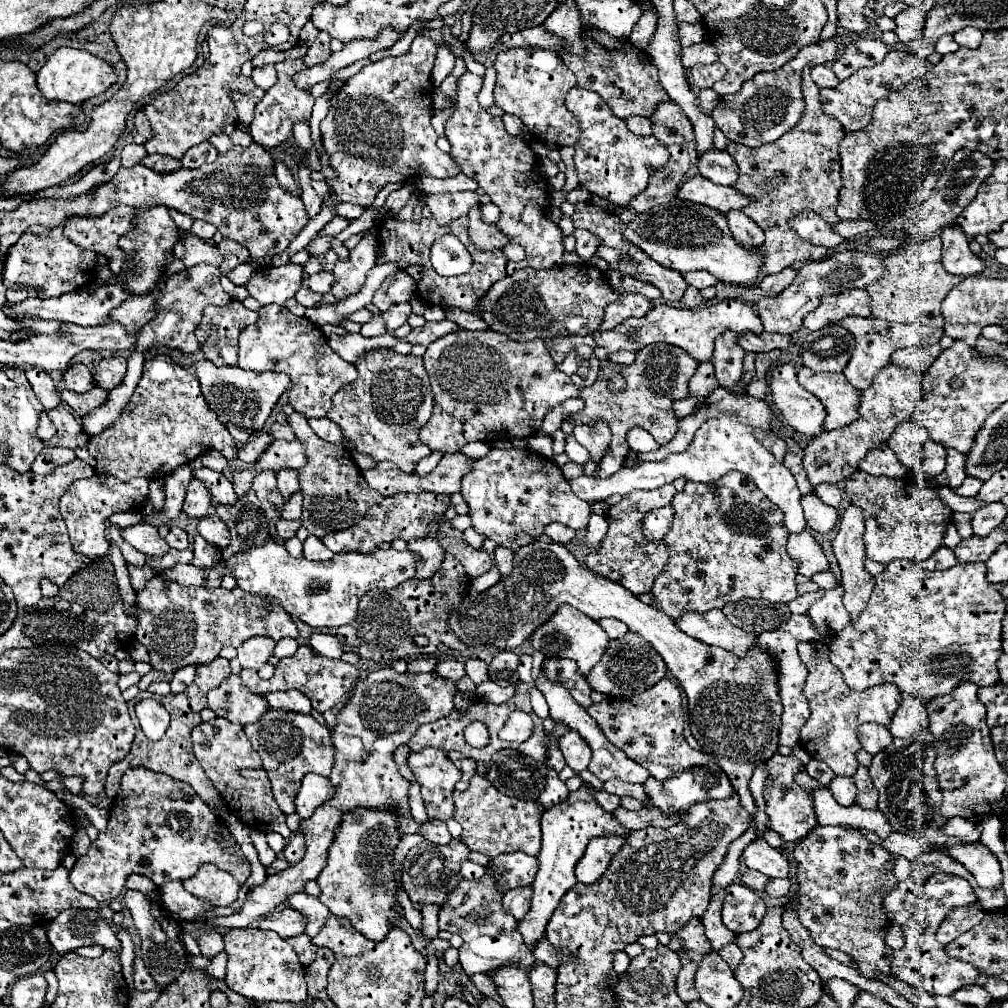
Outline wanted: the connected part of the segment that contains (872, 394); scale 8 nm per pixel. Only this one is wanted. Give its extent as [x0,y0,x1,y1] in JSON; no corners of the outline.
[804,365,922,485]

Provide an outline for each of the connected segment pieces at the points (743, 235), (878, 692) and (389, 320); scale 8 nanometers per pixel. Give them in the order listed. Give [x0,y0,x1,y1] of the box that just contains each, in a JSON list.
[[726,211,764,247],[798,641,902,775],[382,303,410,333]]

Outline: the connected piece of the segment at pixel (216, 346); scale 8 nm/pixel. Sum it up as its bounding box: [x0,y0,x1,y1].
[196,301,258,367]

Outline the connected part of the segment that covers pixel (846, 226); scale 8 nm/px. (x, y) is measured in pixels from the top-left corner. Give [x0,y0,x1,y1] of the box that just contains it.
[832,221,874,239]

